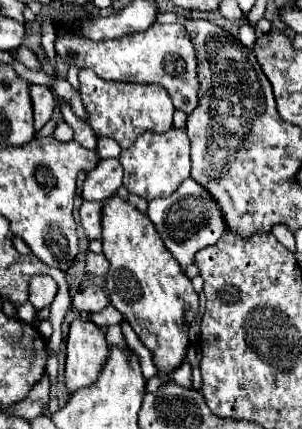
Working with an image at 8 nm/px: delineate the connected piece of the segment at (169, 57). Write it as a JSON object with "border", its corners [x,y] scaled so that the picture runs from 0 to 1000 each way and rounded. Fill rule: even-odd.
{"border":[[[507,56],[487,75],[454,75],[394,93],[301,98],[262,84],[222,84],[182,93],[189,131],[222,149],[308,163],[341,186],[454,191],[454,196],[533,196],[586,256],[613,266],[639,261],[659,242],[659,186],[652,186],[652,126],[606,56]]]}

